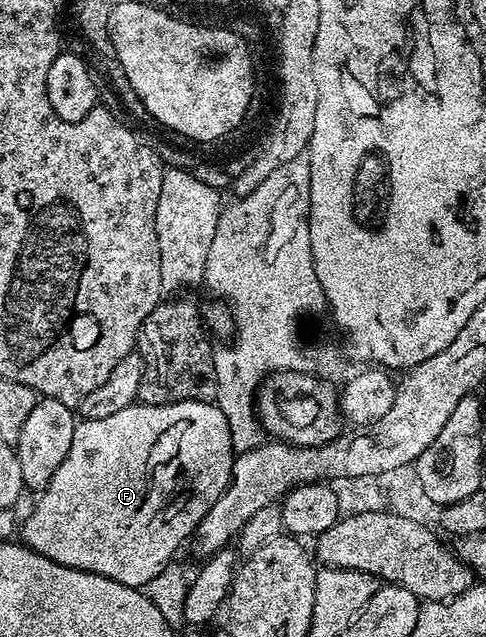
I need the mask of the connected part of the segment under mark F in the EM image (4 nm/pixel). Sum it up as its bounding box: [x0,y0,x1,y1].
[21,402,235,588]

